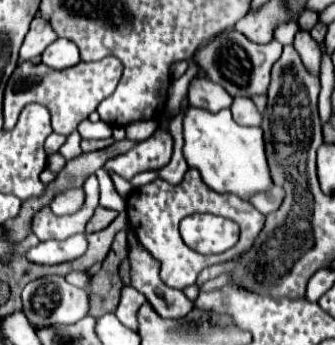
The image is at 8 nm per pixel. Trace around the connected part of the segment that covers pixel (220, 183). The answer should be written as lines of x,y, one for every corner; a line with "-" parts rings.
189,105
183,115
183,141
183,157
187,165
195,167
203,181
217,193
235,193
247,201
253,193
271,187
263,131
259,127
243,127
235,123
229,109
211,113

